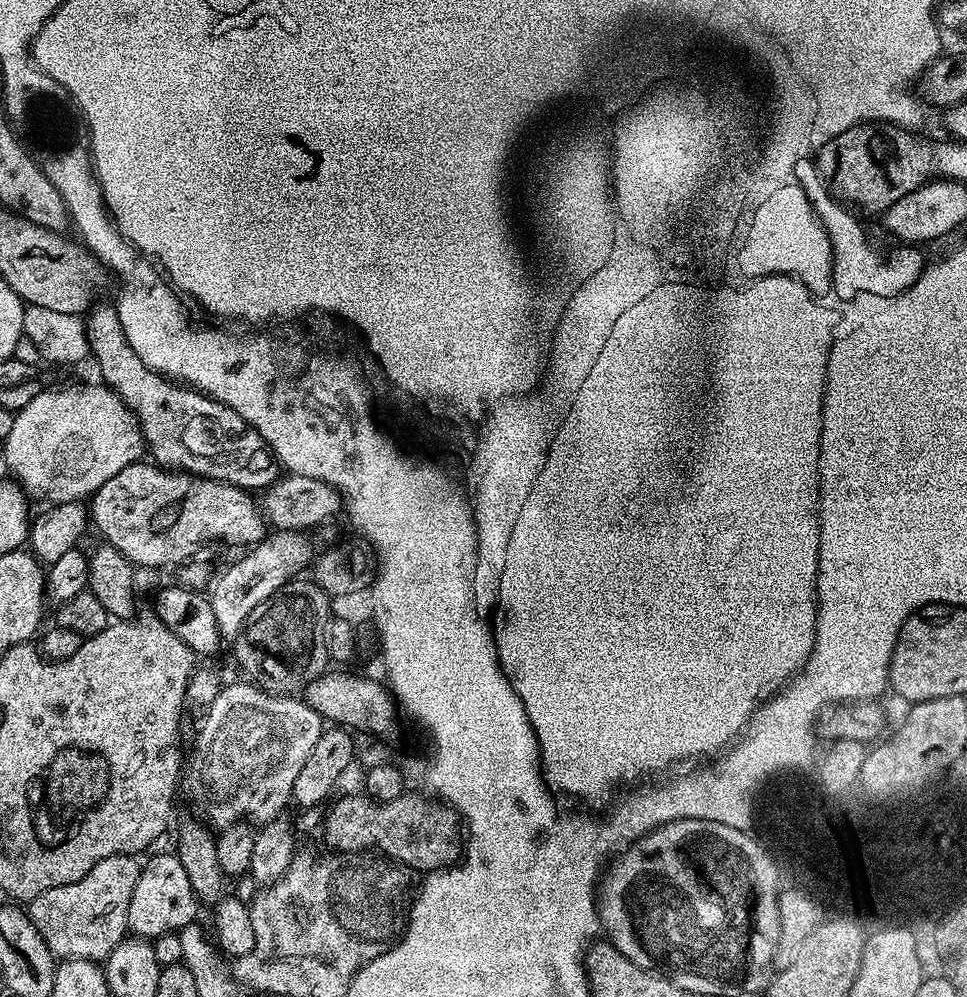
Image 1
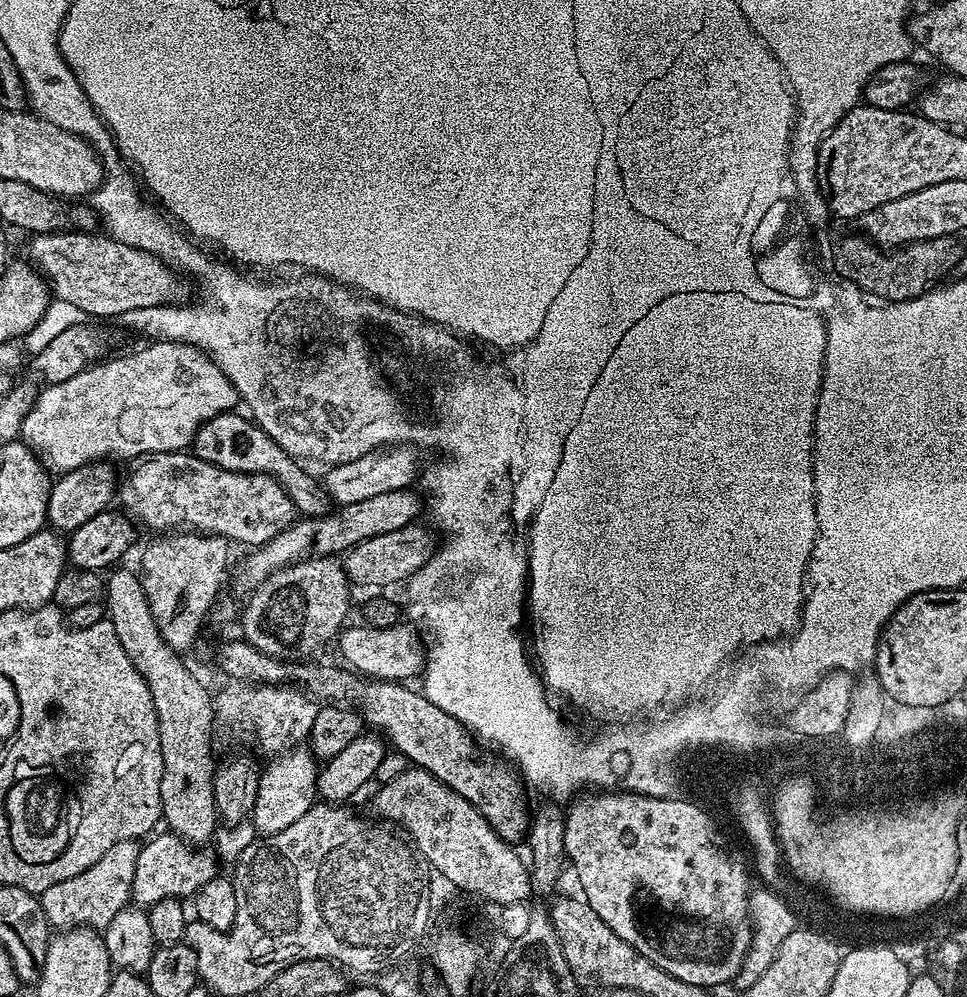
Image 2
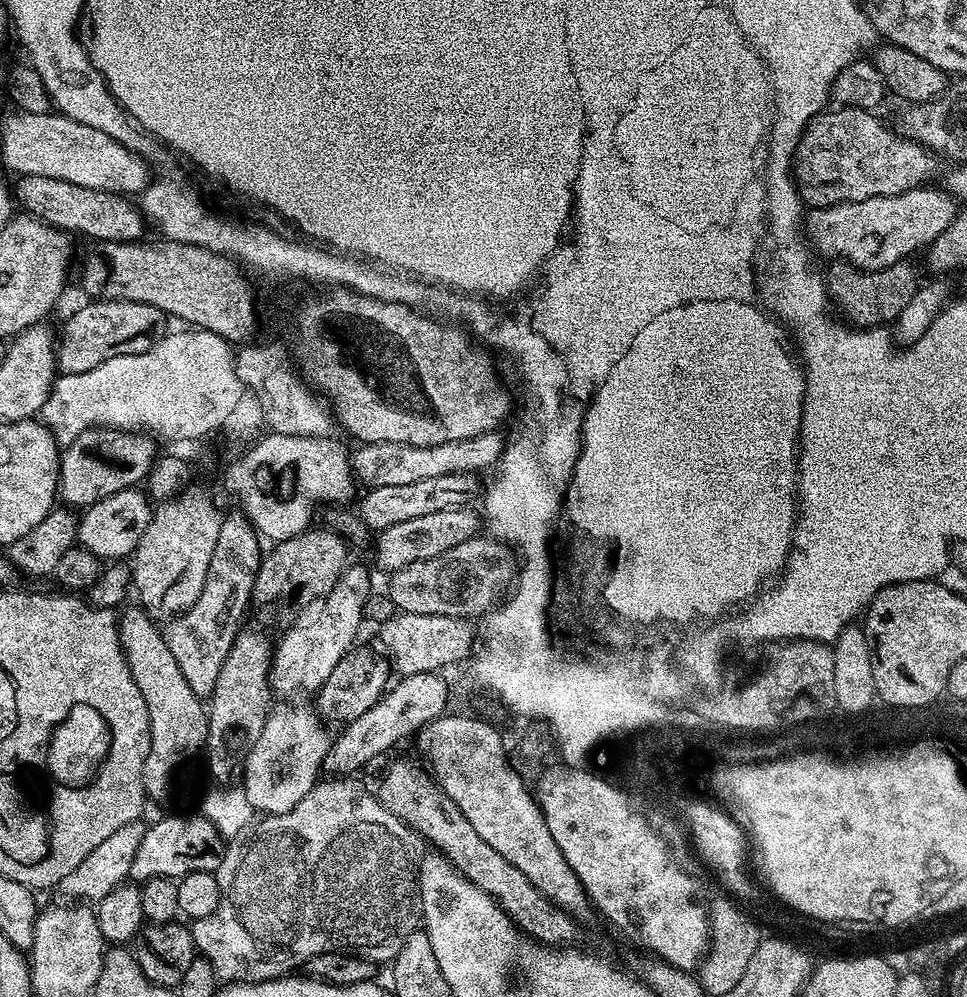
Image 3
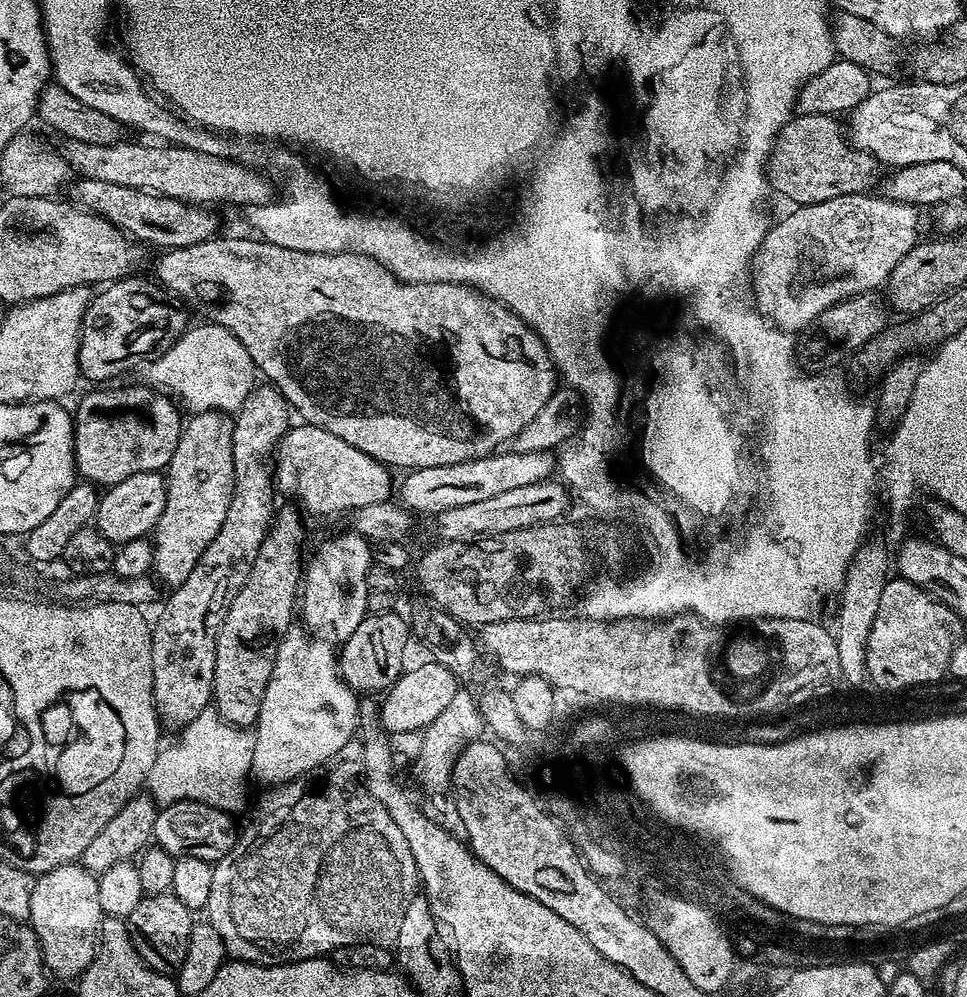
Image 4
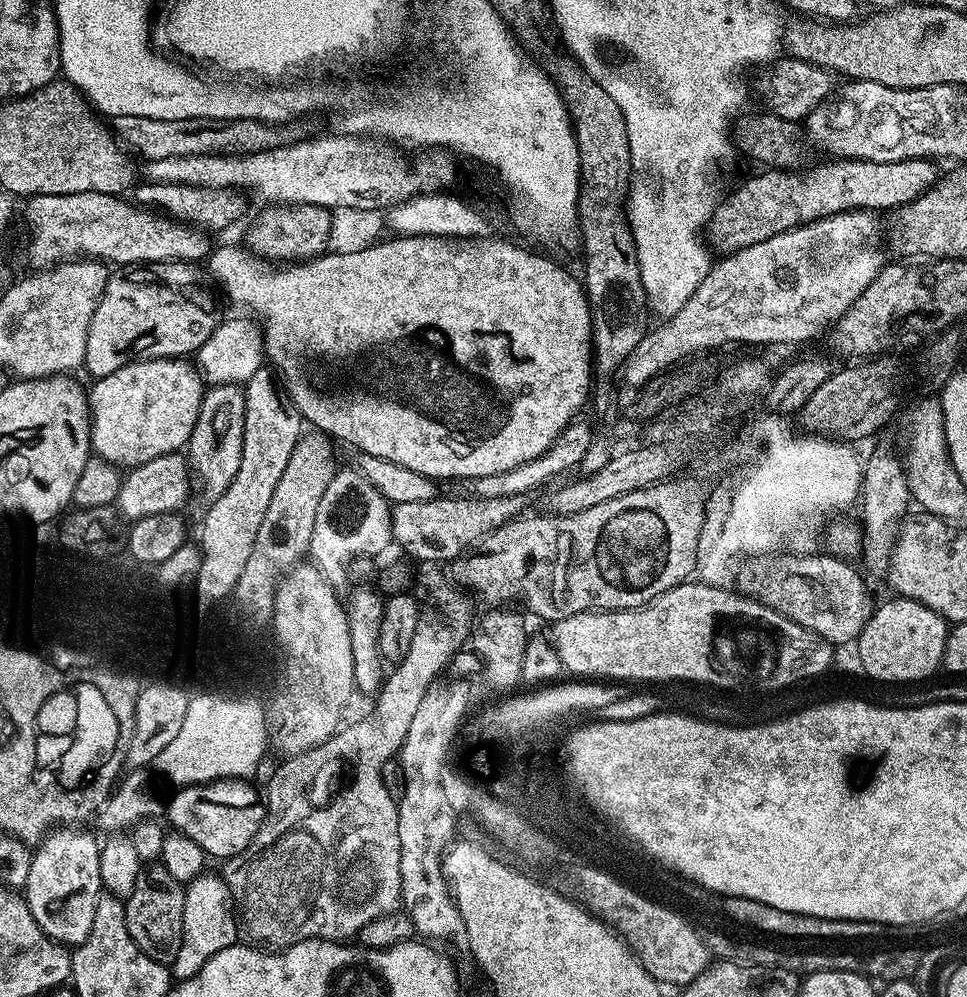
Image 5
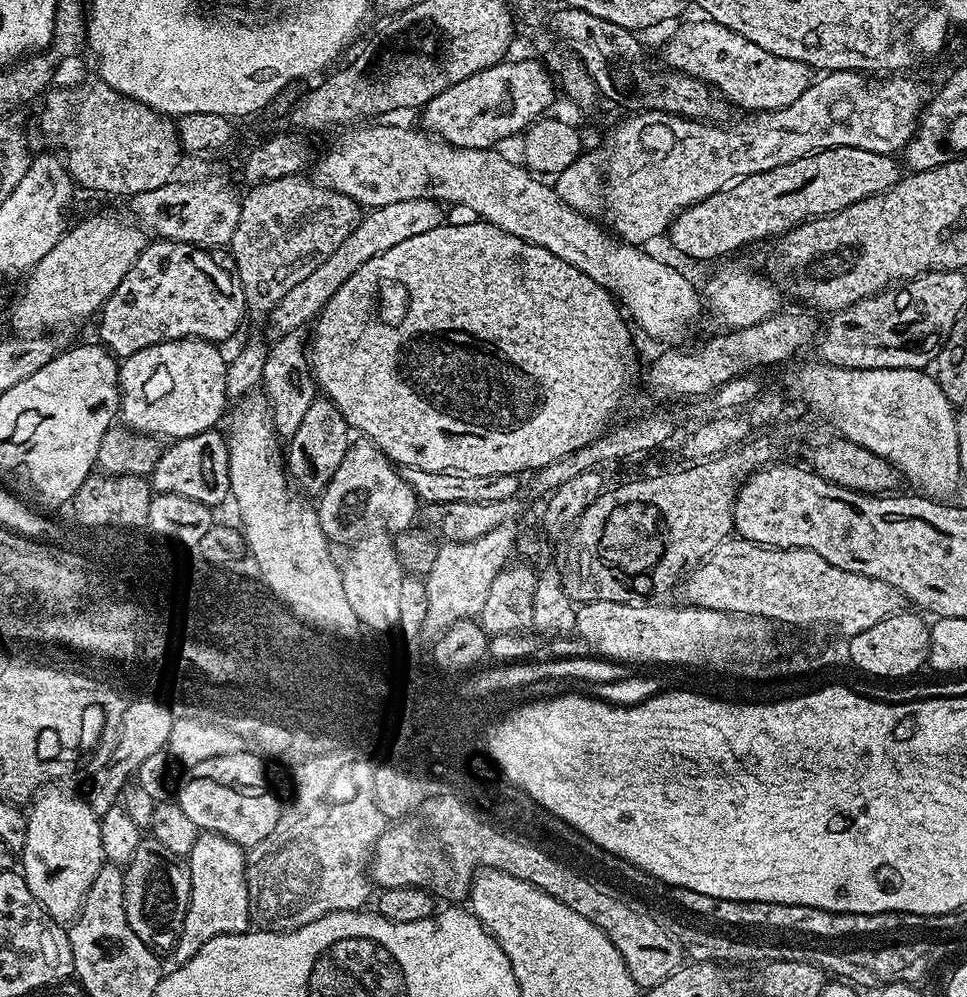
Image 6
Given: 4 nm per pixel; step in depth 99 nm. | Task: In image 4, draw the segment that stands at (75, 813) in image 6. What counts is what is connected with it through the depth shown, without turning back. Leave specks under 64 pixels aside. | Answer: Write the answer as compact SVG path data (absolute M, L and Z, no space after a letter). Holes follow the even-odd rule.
M65 862L57 866L57 868L51 868L49 872L41 872L35 877L32 885L32 893L30 894L30 914L28 920L30 926L36 931L36 937L40 943L40 949L44 955L44 966L48 969L49 973L53 977L56 976L72 976L72 978L78 978L85 970L90 966L90 962L94 958L96 953L96 942L100 938L100 922L102 919L102 913L100 910L100 903L98 902L98 879L93 873L89 872L80 862Z

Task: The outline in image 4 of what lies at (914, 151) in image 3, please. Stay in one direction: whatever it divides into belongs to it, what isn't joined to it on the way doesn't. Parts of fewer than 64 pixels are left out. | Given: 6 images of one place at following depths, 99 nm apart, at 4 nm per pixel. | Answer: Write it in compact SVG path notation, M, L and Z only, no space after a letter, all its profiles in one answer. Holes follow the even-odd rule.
M818 114L793 115L792 119L785 122L782 130L772 142L772 149L768 155L766 175L773 193L781 192L788 200L793 200L793 205L817 204L826 202L830 198L839 198L842 194L867 193L868 188L876 180L876 175L882 172L881 165L868 152L863 152L848 139L841 121L832 116Z

